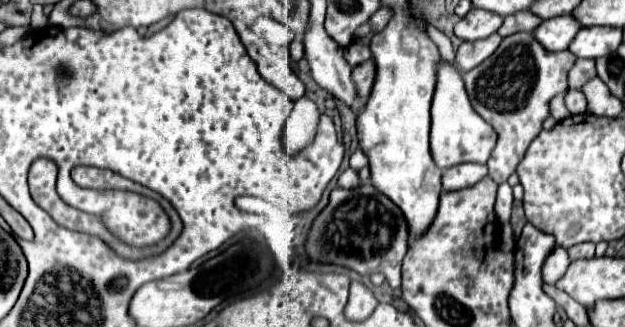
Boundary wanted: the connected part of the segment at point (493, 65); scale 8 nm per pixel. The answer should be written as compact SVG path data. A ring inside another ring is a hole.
M515 33L501 41L493 57L463 73L473 109L499 133L497 147L487 161L489 177L493 177L495 183L505 183L509 175L515 173L527 147L541 133L541 123L549 117L549 101L567 89L567 73L575 59L569 50L545 51L531 33Z

